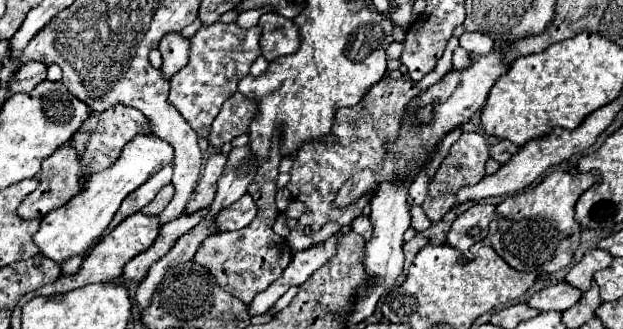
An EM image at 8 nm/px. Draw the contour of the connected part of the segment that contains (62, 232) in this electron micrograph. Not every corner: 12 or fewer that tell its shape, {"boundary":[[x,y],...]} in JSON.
{"boundary":[[137,135],[49,211],[33,239],[55,263],[91,249],[121,201],[174,150]]}

